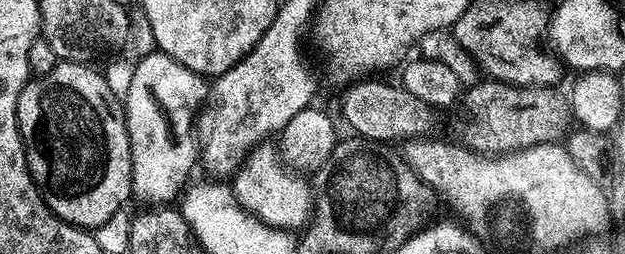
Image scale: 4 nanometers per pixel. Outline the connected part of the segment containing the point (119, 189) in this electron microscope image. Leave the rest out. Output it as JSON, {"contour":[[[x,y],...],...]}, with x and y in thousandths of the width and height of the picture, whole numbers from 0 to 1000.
{"contour":[[[96,240],[72,303],[58,303],[46,315],[32,362],[29,421],[26,425],[26,480],[32,488],[32,539],[38,551],[38,606],[45,669],[51,693],[51,713],[64,740],[64,760],[70,776],[72,799],[90,835],[106,878],[123,886],[128,902],[154,909],[158,886],[166,886],[203,791],[211,776],[211,614],[208,610],[208,547],[205,543],[205,504],[198,480],[198,417],[194,386],[176,358],[170,327],[165,283],[146,252],[126,256],[123,240]]]}

